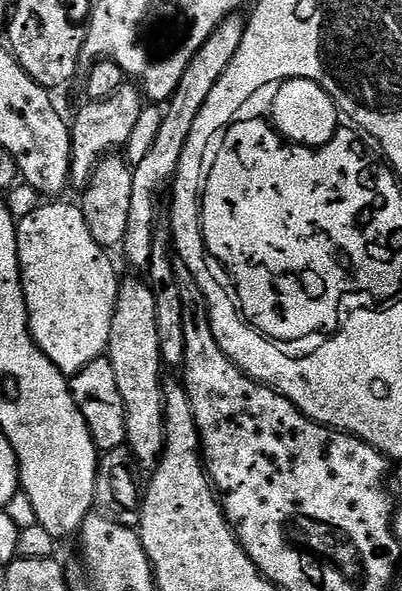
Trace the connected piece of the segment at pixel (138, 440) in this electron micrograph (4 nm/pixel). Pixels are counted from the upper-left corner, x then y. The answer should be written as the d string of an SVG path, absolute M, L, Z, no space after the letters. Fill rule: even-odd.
M120 279L117 287L115 316L111 320L111 336L107 357L115 368L115 384L123 396L127 436L125 441L134 459L148 468L156 467L165 447L165 382L161 378L163 363L160 354L155 292L148 281Z

